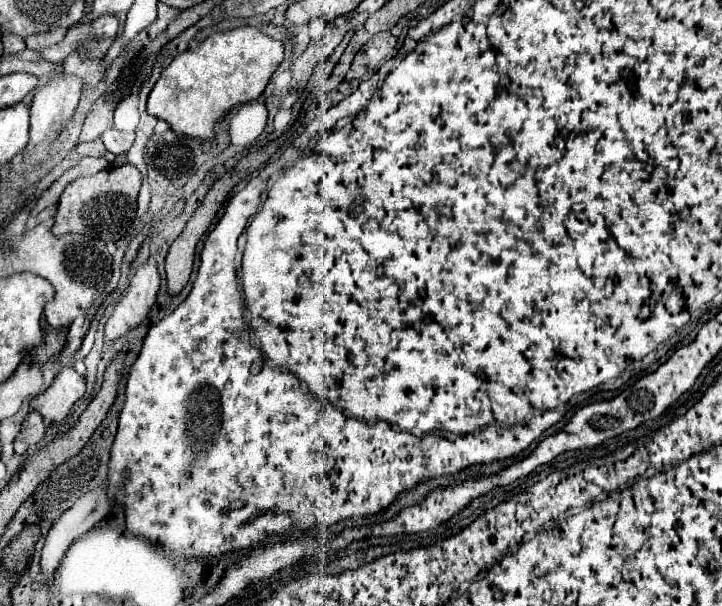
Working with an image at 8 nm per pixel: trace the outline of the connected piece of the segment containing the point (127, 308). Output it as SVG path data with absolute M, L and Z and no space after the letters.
M146 261L140 265L130 281L128 291L114 307L110 319L106 321L106 337L118 339L130 329L138 327L148 315L150 307L156 303L156 295L160 289L160 275L154 261Z

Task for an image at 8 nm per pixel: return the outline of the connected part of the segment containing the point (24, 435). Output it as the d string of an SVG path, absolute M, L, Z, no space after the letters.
M30 411L28 417L24 419L24 423L22 423L22 429L20 429L18 437L14 439L14 451L18 455L22 455L28 449L28 445L42 441L44 431L46 431L46 425L44 425L42 415L36 413L36 411Z

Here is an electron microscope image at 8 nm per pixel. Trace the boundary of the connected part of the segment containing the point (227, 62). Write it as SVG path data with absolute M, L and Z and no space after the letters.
M246 25L212 33L196 49L178 53L172 63L162 69L148 97L148 113L164 119L176 135L210 141L214 139L214 125L224 113L262 95L282 57L282 43L260 33L256 27Z

